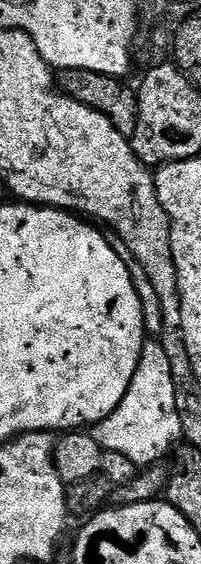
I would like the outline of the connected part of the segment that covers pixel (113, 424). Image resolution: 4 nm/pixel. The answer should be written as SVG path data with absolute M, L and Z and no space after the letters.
M145 339L144 352L140 355L130 390L118 407L90 433L107 451L126 454L126 458L138 466L159 465L163 456L167 457L181 443L184 431L176 401L174 374L159 339Z

